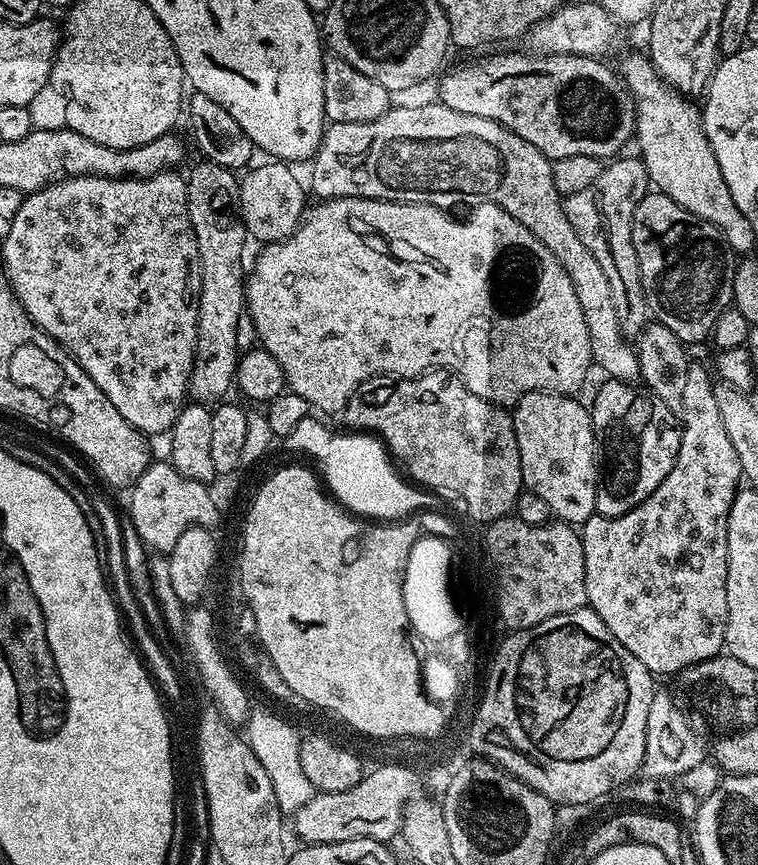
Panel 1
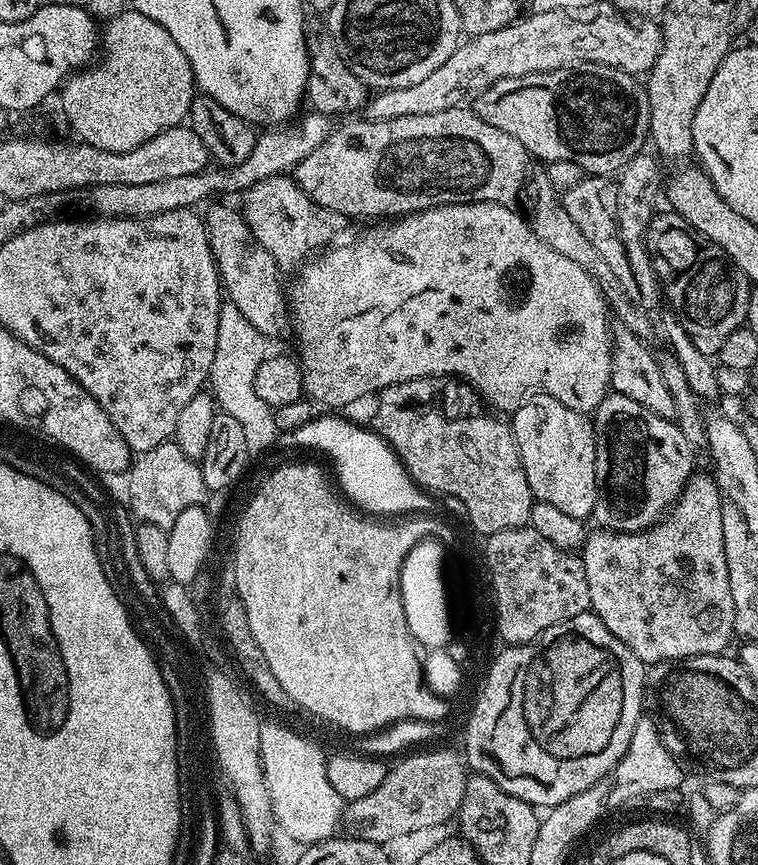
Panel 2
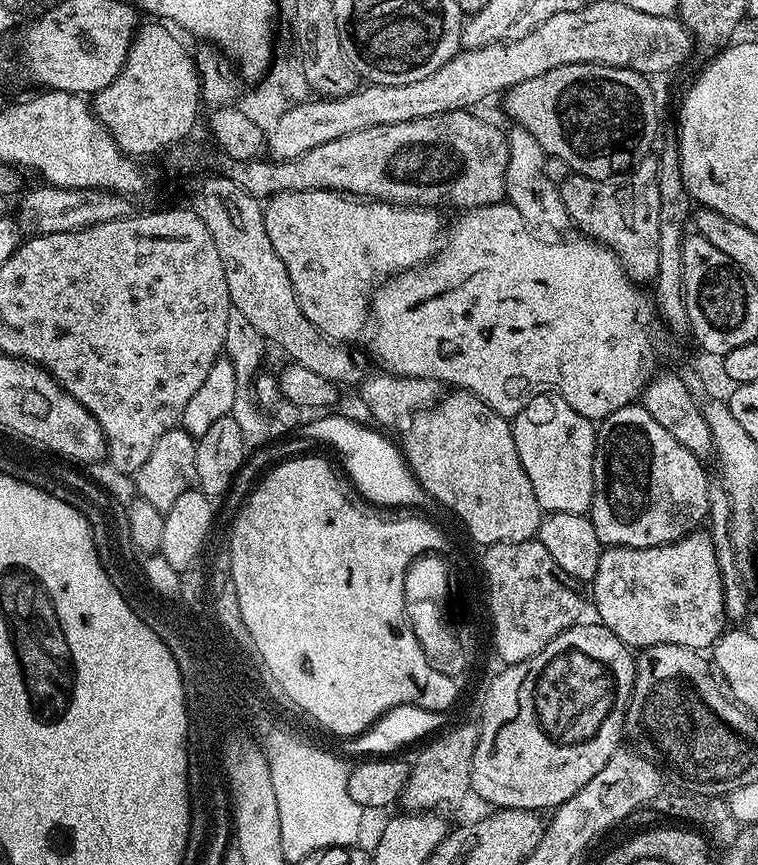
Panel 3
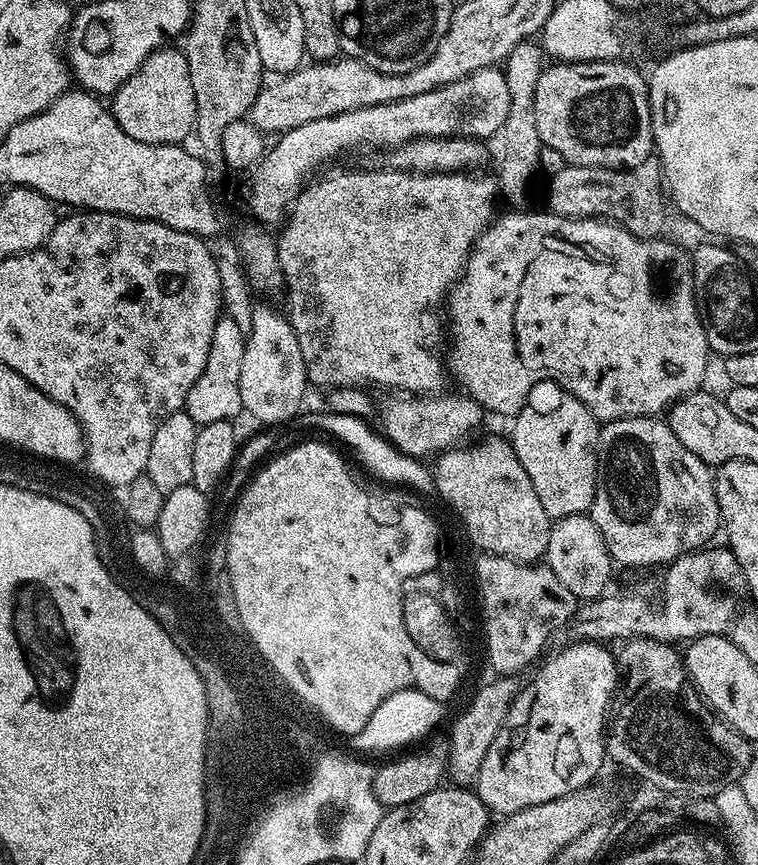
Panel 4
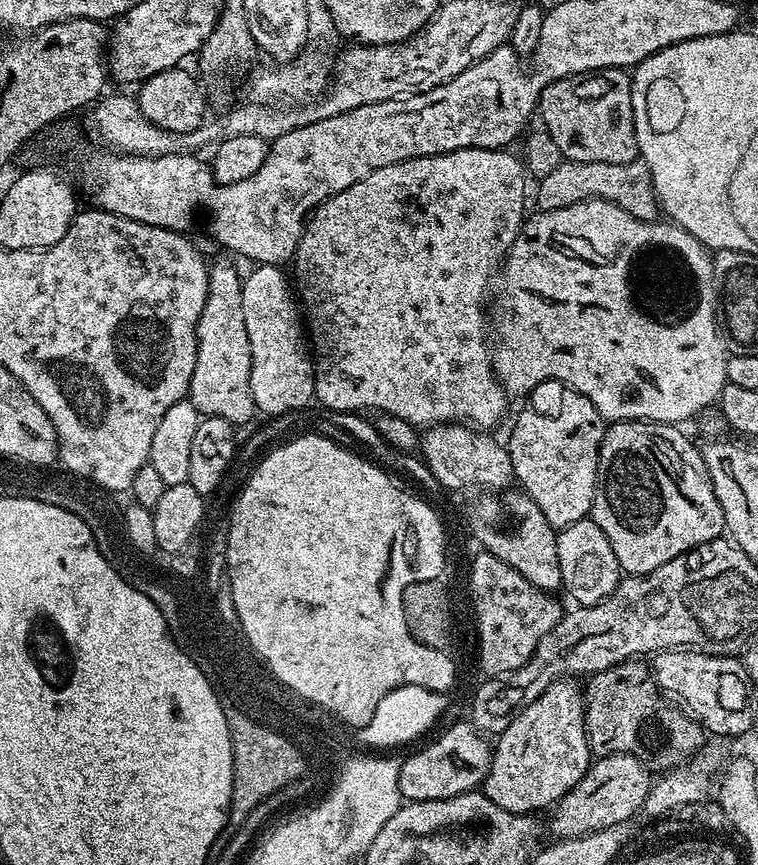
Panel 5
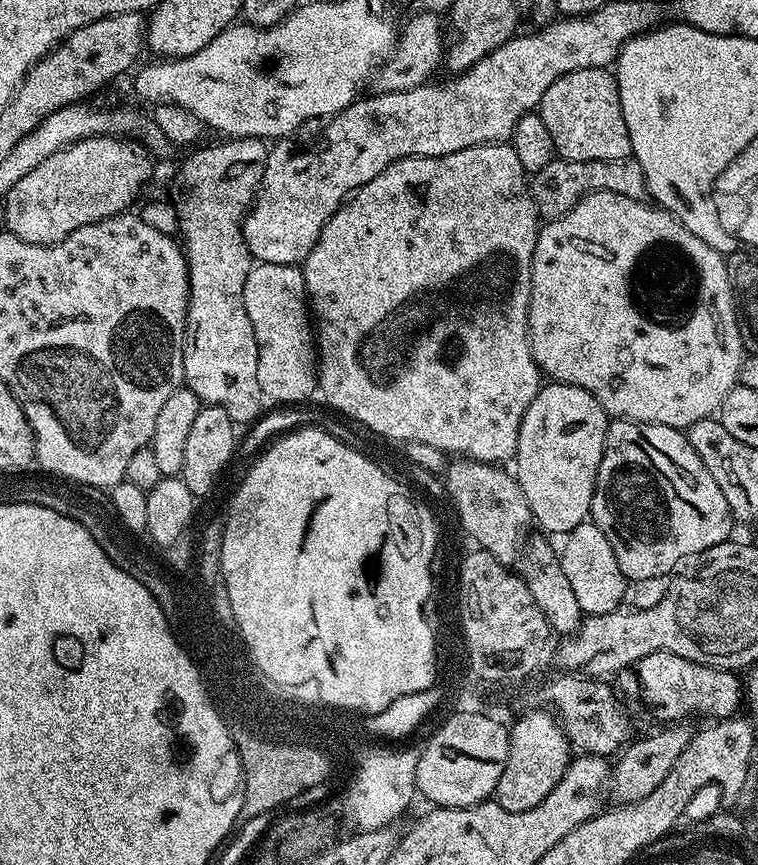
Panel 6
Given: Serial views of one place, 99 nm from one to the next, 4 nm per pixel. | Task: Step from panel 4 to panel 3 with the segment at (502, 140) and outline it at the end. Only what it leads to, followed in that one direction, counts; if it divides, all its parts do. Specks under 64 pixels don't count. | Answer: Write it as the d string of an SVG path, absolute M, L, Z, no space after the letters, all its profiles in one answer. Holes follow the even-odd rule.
M519 126L513 127L513 131L507 133L508 137L508 158L506 166L506 182L504 183L505 199L507 203L512 204L518 214L521 214L522 218L529 227L536 230L544 230L540 228L549 227L550 229L556 231L553 233L560 234L560 232L567 227L571 227L571 220L569 215L566 214L565 204L561 200L561 194L559 190L559 185L551 182L550 178L546 175L545 162L547 156L545 151L542 150L542 146L539 146L538 140L534 138L529 131L525 128Z

